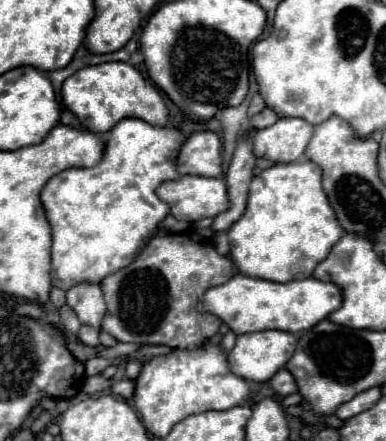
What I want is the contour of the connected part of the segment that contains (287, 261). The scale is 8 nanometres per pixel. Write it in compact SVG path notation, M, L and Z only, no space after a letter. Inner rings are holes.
M310 160L302 162L290 162L290 164L274 164L266 170L262 170L258 176L250 182L250 194L248 194L248 206L246 212L234 226L228 230L230 238L230 254L234 264L242 274L264 278L272 282L290 282L312 276L312 270L318 262L322 262L332 246L342 238L344 230L338 226L338 218L334 214L334 208L330 206L326 192L322 188L322 170L318 164Z

